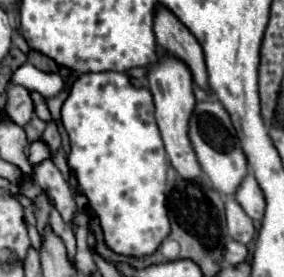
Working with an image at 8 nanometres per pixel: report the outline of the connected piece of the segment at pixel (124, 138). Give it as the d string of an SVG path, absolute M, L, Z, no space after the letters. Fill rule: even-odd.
M86 73L76 77L70 95L62 103L62 125L70 139L68 165L74 171L78 191L86 195L88 209L100 219L102 235L110 251L128 257L152 255L170 233L166 211L166 173L168 159L154 119L152 93L146 87L134 87L126 73Z

